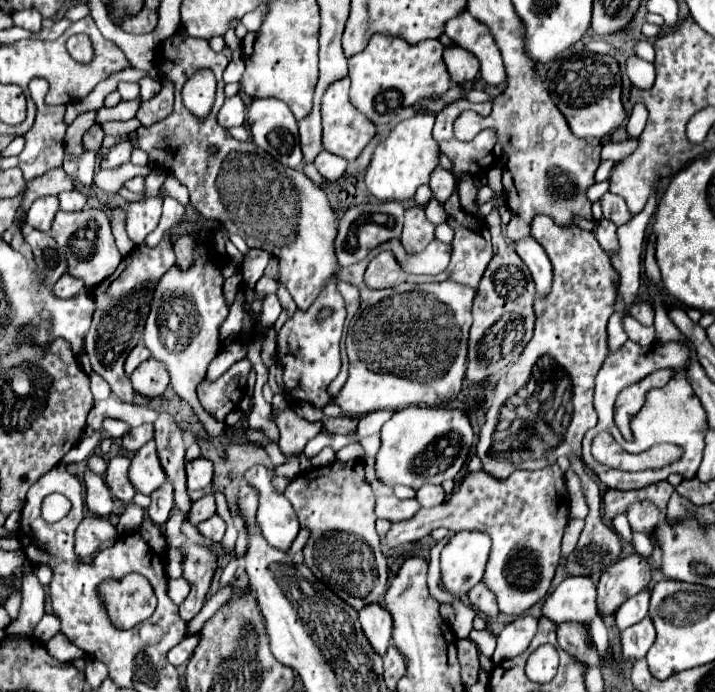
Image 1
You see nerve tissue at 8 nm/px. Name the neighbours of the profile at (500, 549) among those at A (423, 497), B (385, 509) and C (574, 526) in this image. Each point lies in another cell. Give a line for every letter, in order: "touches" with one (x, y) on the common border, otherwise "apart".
A: touches (436, 505)
B: touches (407, 518)
C: touches (561, 540)

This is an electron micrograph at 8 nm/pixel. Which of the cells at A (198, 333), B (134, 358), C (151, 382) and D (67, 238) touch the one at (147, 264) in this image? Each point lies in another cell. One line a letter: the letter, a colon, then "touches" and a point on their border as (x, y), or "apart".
A: touches (145, 322)
B: touches (126, 359)
C: touches (132, 386)
D: touches (110, 275)

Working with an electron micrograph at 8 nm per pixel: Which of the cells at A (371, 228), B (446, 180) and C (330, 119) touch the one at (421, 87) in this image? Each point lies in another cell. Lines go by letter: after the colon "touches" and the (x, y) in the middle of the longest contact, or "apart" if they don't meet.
A: apart
B: apart
C: touches (355, 106)

